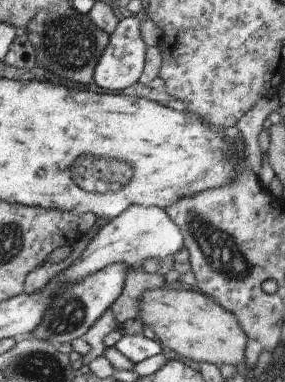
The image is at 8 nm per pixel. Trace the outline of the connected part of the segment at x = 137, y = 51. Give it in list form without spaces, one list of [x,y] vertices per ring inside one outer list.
[[[120,17],[119,23],[109,36],[98,64],[94,67],[92,80],[96,86],[104,91],[122,91],[124,88],[139,82],[145,63],[146,45],[142,41],[139,29],[140,18]]]

